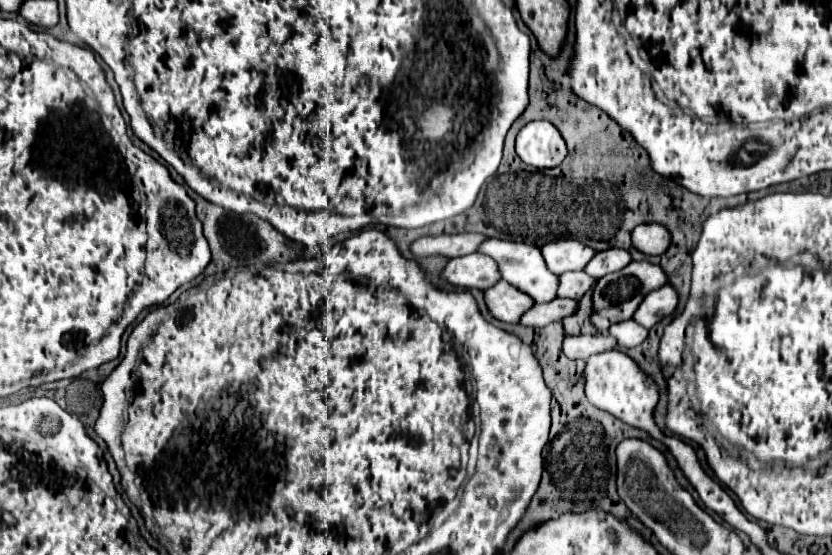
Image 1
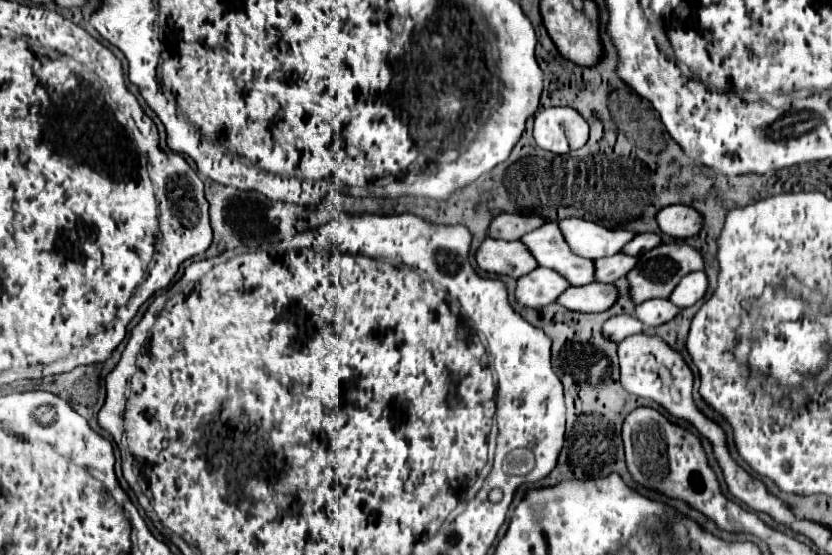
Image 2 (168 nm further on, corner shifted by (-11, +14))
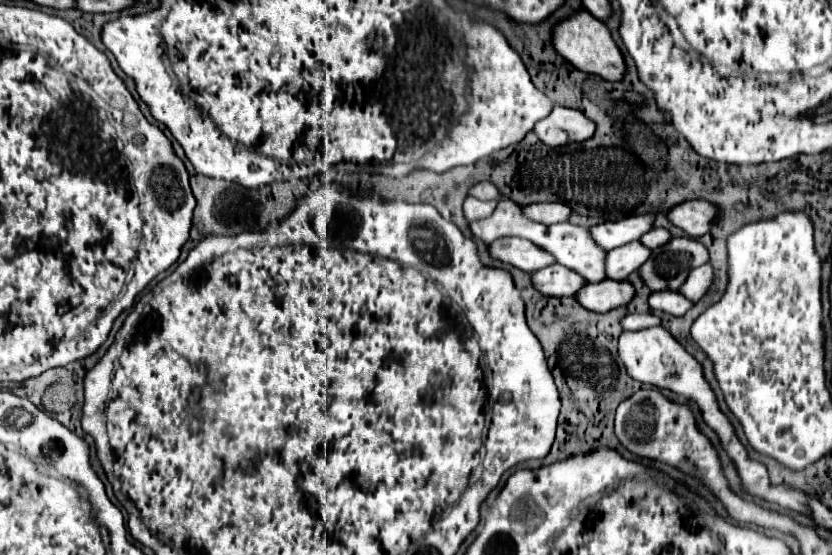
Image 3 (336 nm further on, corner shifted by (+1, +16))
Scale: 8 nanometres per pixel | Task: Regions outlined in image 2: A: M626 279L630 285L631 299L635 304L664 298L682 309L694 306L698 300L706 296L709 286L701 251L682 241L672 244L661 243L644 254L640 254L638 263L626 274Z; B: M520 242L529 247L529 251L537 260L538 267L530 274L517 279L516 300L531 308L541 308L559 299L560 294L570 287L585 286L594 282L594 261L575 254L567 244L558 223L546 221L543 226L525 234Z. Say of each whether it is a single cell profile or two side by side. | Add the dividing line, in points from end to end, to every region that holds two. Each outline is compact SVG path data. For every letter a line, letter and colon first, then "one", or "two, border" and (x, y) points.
A: two, border (703, 271), (698, 270), (688, 273), (671, 291), (667, 296), (668, 298)
B: two, border (538, 267), (543, 266), (554, 269), (572, 286)

